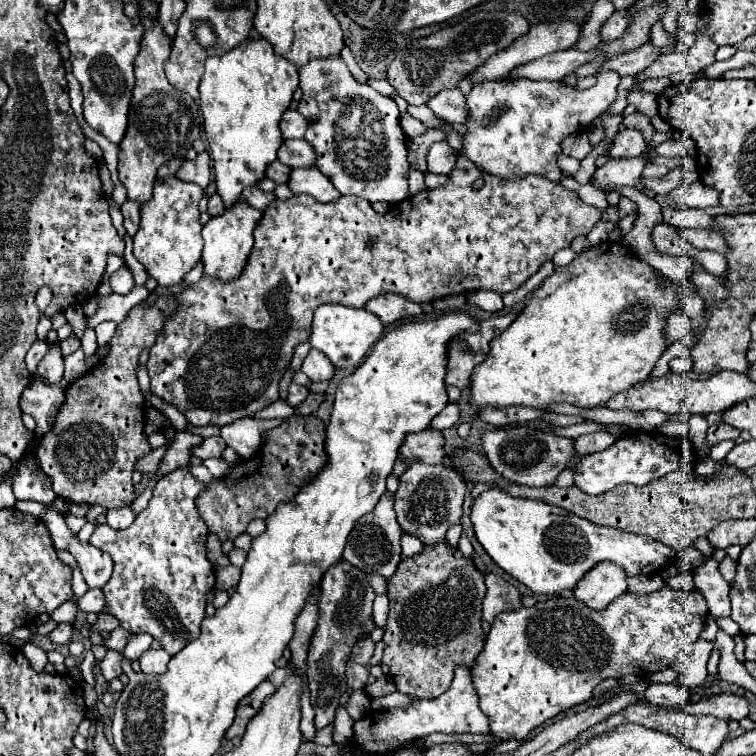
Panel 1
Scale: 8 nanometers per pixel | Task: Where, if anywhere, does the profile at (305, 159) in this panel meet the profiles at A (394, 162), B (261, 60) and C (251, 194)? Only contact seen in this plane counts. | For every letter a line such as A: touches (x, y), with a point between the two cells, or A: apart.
A: touches (312, 148)
B: touches (277, 148)
C: apart

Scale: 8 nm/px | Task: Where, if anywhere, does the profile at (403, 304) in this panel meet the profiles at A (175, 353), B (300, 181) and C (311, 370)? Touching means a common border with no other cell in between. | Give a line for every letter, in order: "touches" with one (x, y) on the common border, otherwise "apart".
A: touches (393, 293)
B: apart
C: apart

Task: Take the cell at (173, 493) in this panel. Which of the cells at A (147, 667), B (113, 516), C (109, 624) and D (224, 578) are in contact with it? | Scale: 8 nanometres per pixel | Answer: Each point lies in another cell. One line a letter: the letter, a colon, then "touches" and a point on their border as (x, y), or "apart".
A: touches (166, 651)
B: touches (120, 529)
C: touches (113, 616)
D: touches (214, 578)

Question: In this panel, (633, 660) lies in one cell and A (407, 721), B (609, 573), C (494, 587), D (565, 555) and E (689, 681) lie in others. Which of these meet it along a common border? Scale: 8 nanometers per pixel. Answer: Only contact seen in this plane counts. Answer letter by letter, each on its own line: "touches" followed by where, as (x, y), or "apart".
A: touches (477, 701)
B: touches (593, 608)
C: touches (506, 611)
D: touches (564, 591)
E: touches (683, 652)

